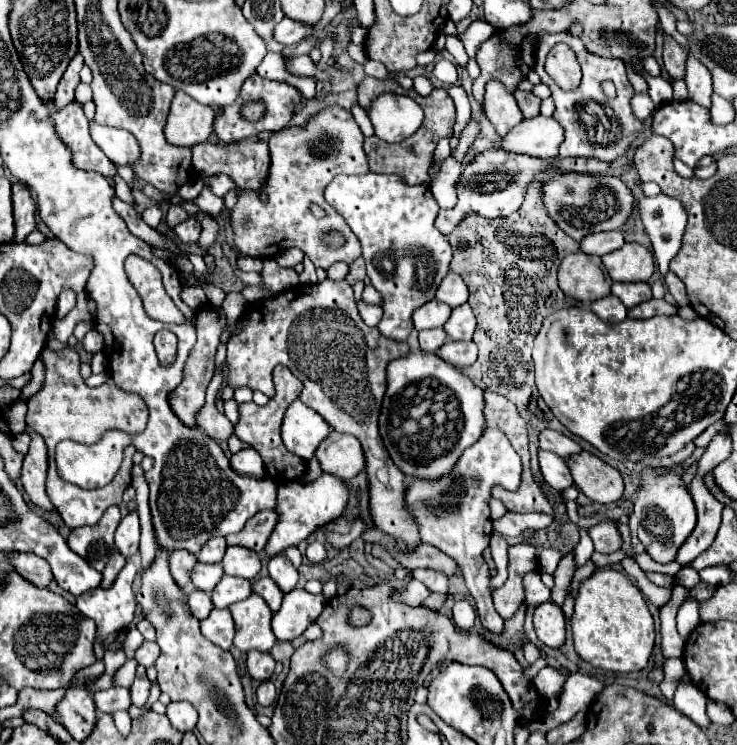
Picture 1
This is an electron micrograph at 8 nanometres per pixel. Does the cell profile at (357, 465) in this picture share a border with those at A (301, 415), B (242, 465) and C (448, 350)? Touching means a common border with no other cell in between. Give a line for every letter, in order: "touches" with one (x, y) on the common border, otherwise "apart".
A: touches (322, 441)
B: apart
C: apart

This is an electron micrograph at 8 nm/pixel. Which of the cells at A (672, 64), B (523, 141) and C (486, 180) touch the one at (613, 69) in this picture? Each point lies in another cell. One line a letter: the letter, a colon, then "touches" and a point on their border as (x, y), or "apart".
A: apart
B: touches (563, 133)
C: touches (597, 158)

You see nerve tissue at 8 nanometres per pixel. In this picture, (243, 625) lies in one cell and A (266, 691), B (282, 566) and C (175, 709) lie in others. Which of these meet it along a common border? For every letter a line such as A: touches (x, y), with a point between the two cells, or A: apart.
A: apart
B: apart
C: apart

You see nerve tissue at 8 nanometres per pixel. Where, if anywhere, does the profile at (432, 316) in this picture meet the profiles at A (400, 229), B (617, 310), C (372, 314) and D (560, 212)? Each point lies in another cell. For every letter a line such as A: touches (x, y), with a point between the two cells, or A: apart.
A: touches (417, 309)
B: apart
C: apart
D: apart

